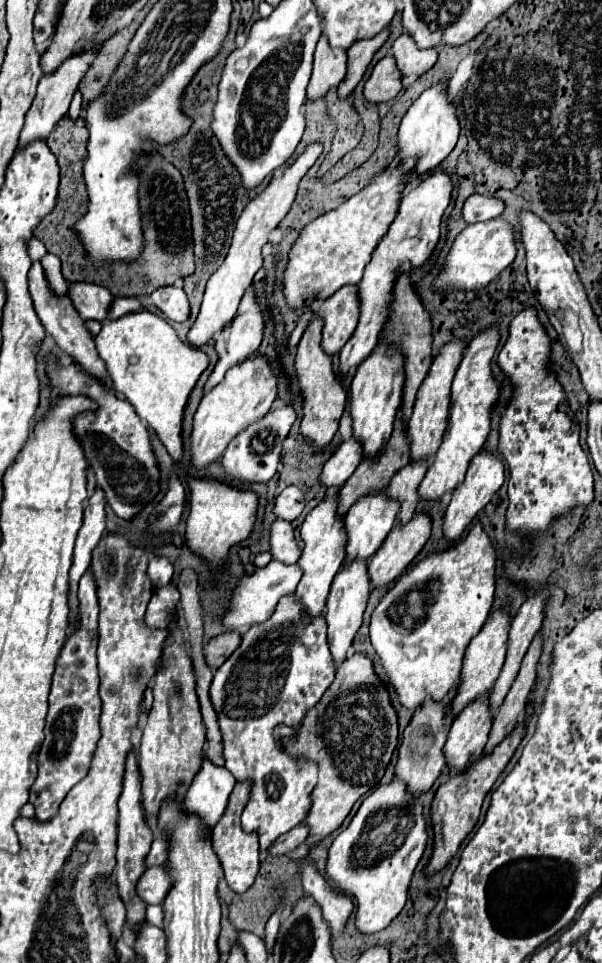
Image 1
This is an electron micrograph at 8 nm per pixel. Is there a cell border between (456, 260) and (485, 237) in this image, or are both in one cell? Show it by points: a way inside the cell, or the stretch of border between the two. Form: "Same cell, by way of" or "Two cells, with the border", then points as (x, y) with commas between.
Same cell, by way of (471, 247)

